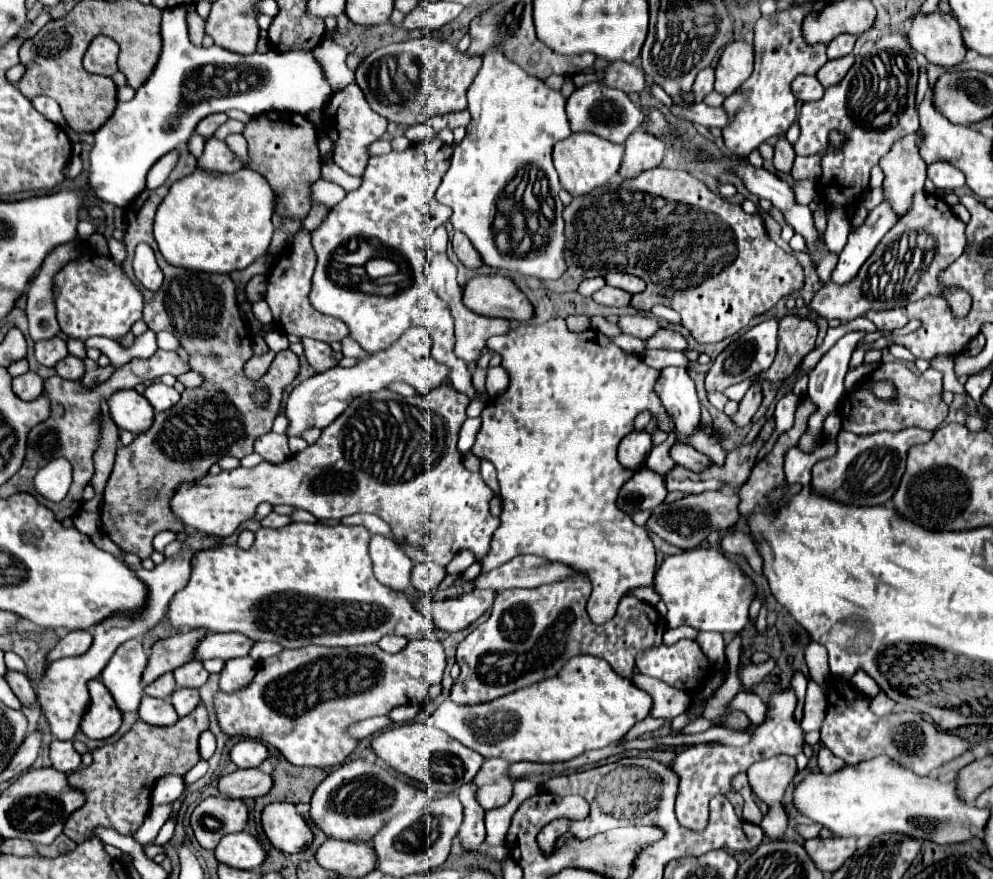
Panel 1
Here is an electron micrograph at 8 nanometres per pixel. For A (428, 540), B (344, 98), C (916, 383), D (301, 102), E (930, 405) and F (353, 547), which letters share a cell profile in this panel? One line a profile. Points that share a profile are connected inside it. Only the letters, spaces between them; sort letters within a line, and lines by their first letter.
A
B
C E
D
F

